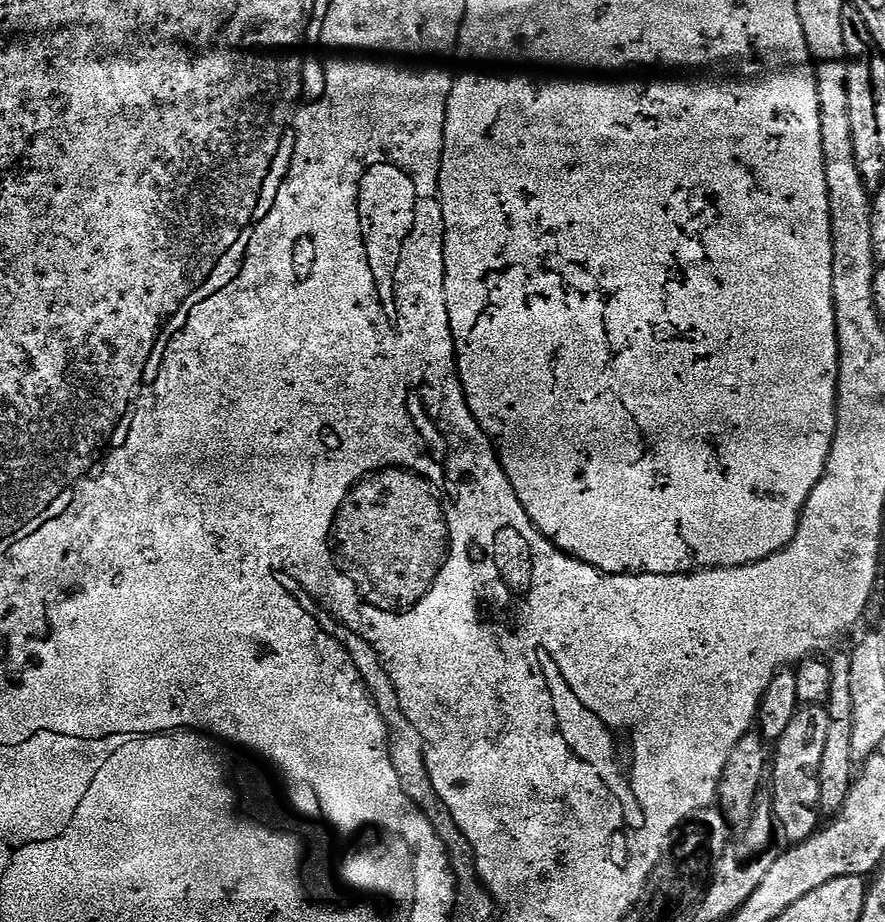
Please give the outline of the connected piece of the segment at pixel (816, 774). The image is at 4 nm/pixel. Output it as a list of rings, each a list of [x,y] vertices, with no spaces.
[[[822,704],[800,706],[790,726],[774,744],[774,759],[770,764],[770,788],[772,800],[770,807],[775,816],[779,835],[789,845],[800,844],[810,838],[821,827],[822,813],[822,754],[826,754],[826,737],[830,731],[830,714]]]

